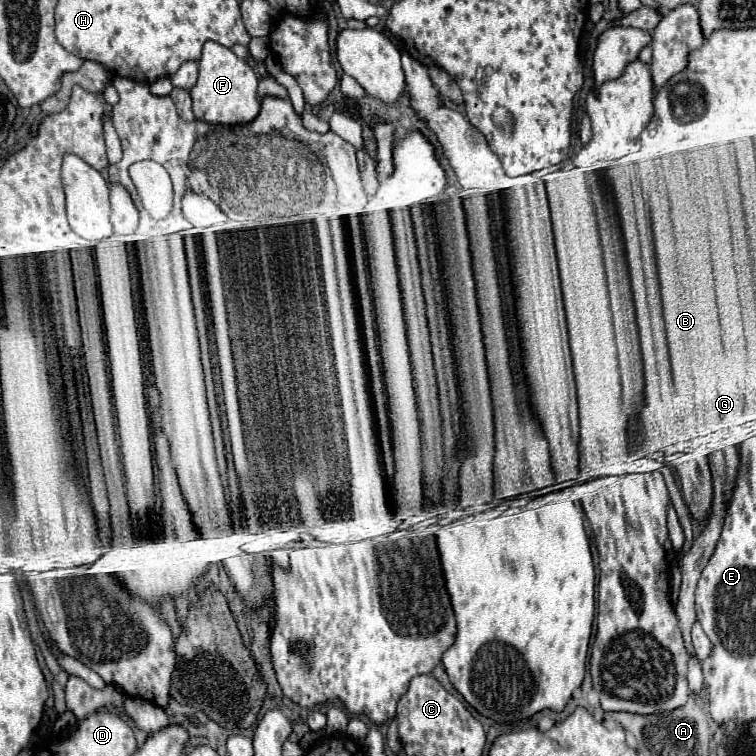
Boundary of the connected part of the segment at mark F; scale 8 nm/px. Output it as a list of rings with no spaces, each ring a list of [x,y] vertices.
[[[215,41],[203,45],[203,55],[199,61],[199,79],[191,91],[193,113],[197,119],[219,125],[239,125],[251,123],[259,114],[261,99],[257,95],[259,79],[245,59],[239,59],[229,47]]]

